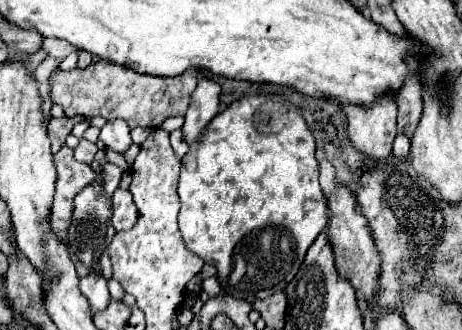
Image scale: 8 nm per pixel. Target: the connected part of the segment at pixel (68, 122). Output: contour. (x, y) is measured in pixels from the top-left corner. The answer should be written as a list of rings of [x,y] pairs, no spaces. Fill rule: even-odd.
[[[84,116],[50,118],[50,122],[48,122],[48,138],[50,138],[50,142],[52,142],[52,154],[56,154],[56,152],[64,146],[64,140],[66,140],[66,136],[72,132],[74,124],[78,124],[78,122],[82,122],[82,120],[84,120]]]

